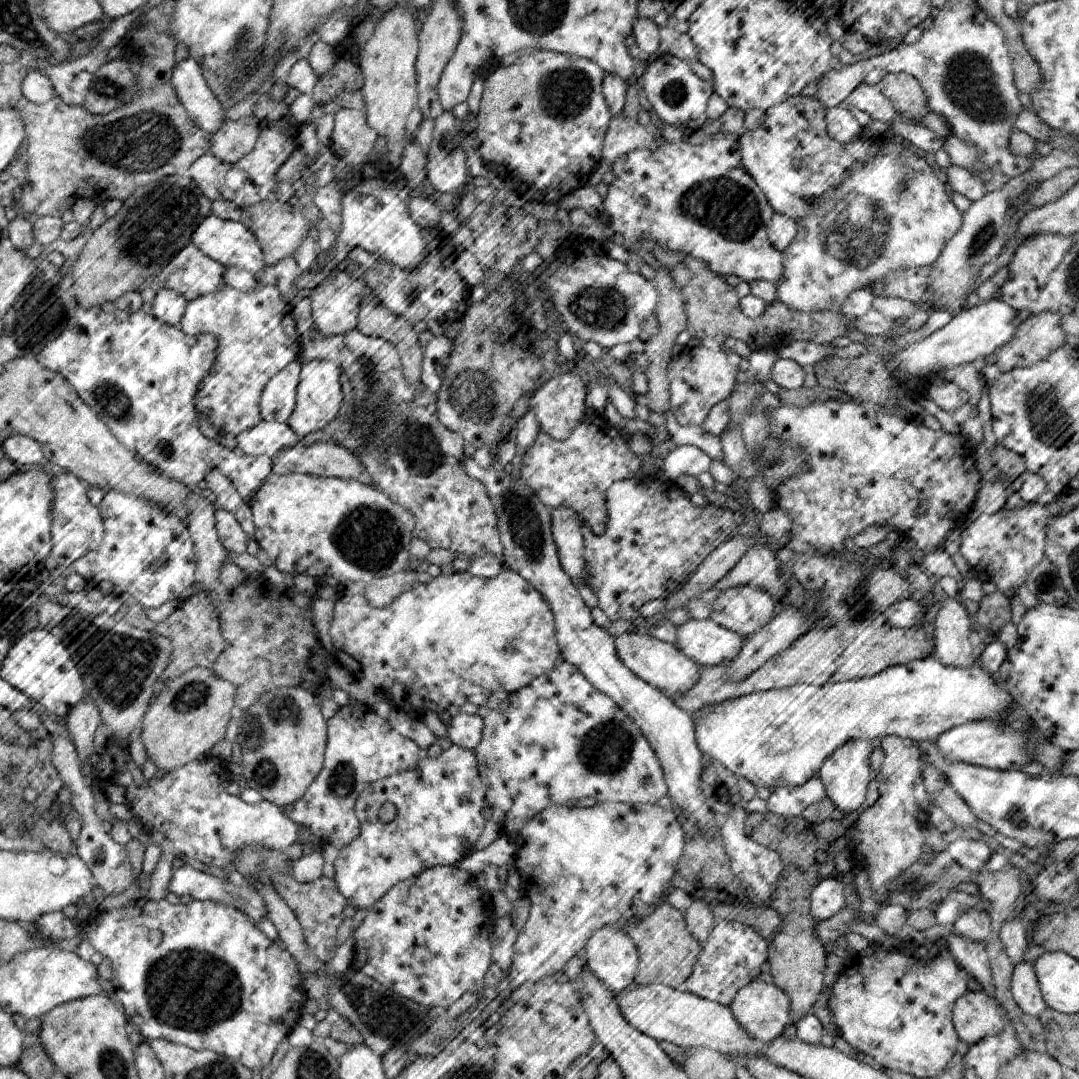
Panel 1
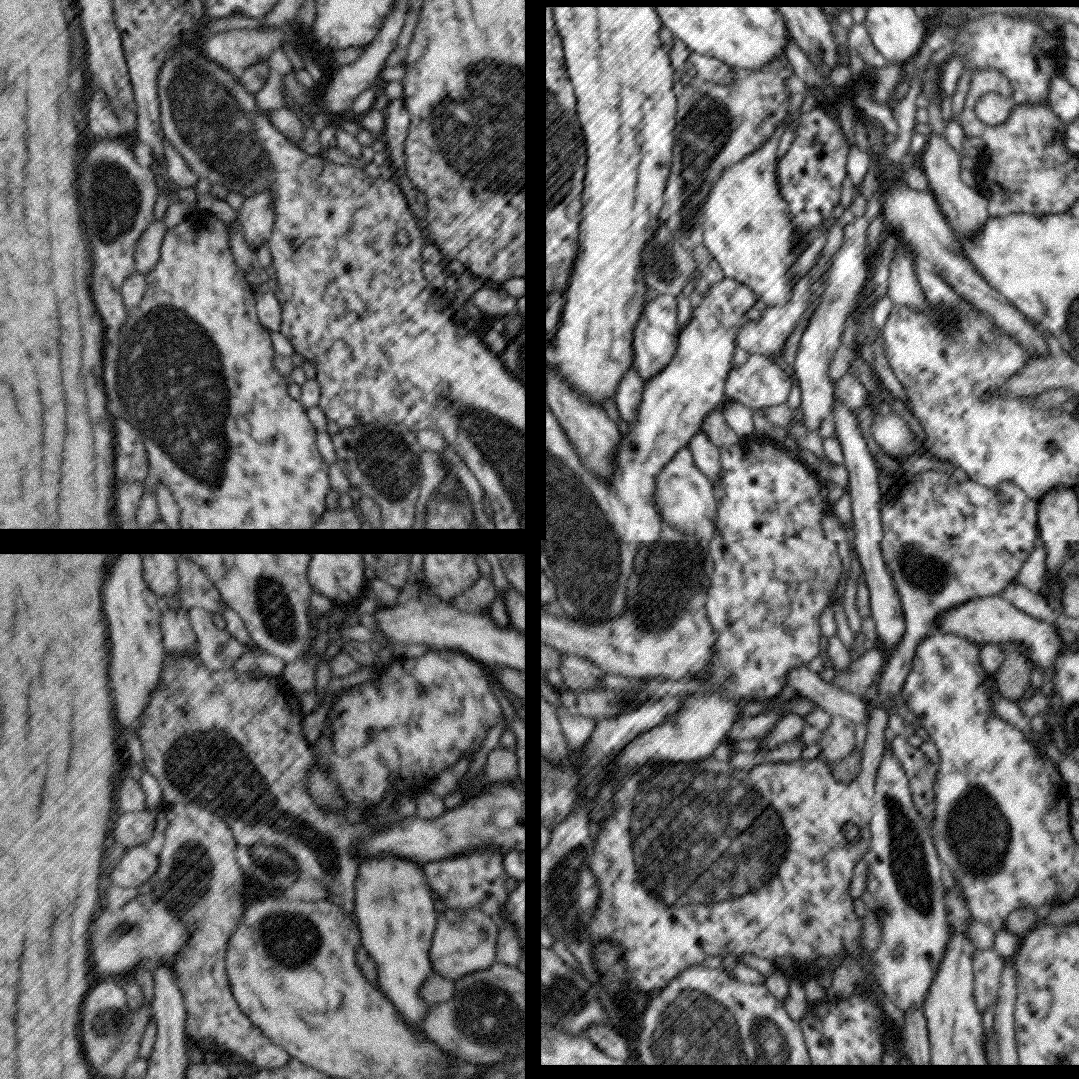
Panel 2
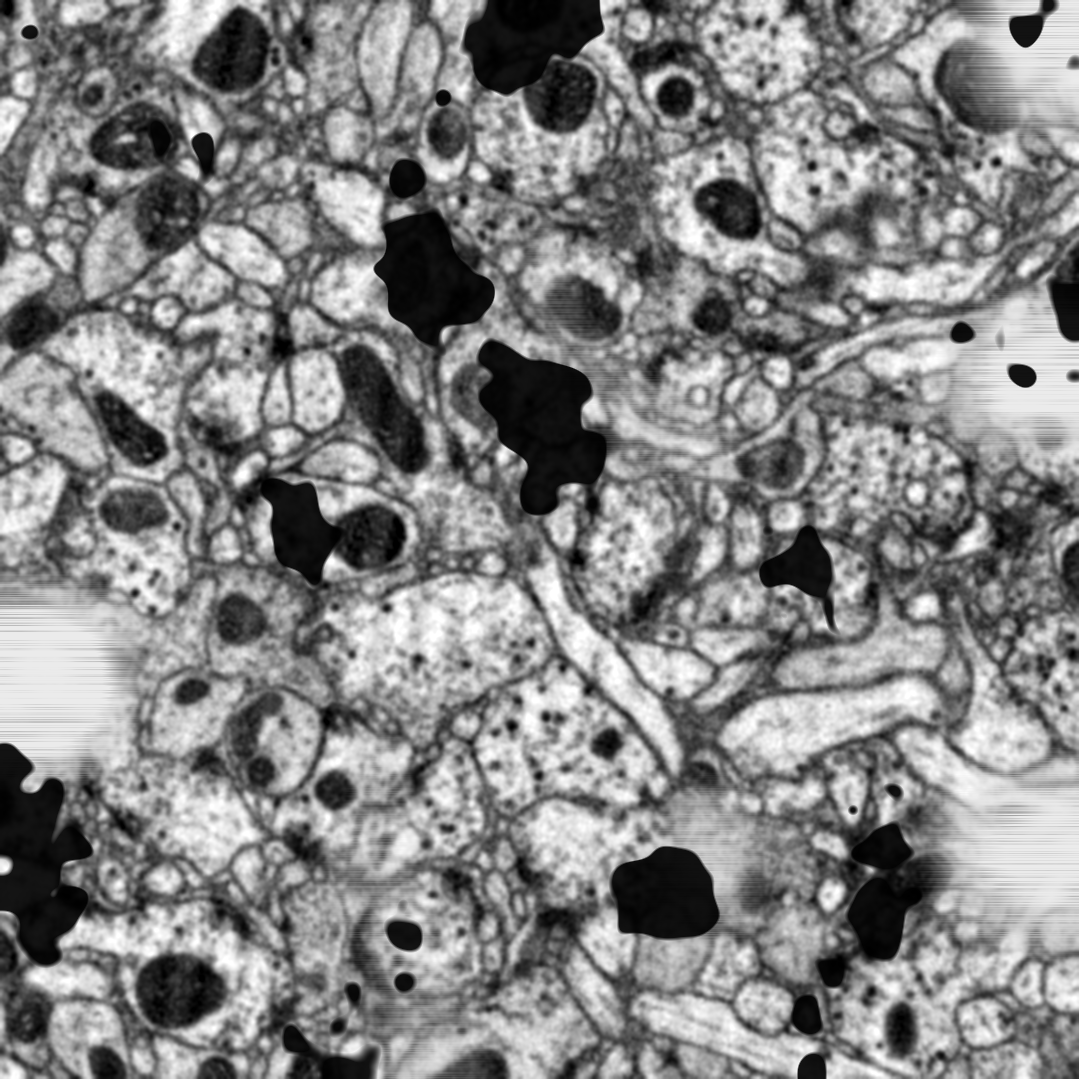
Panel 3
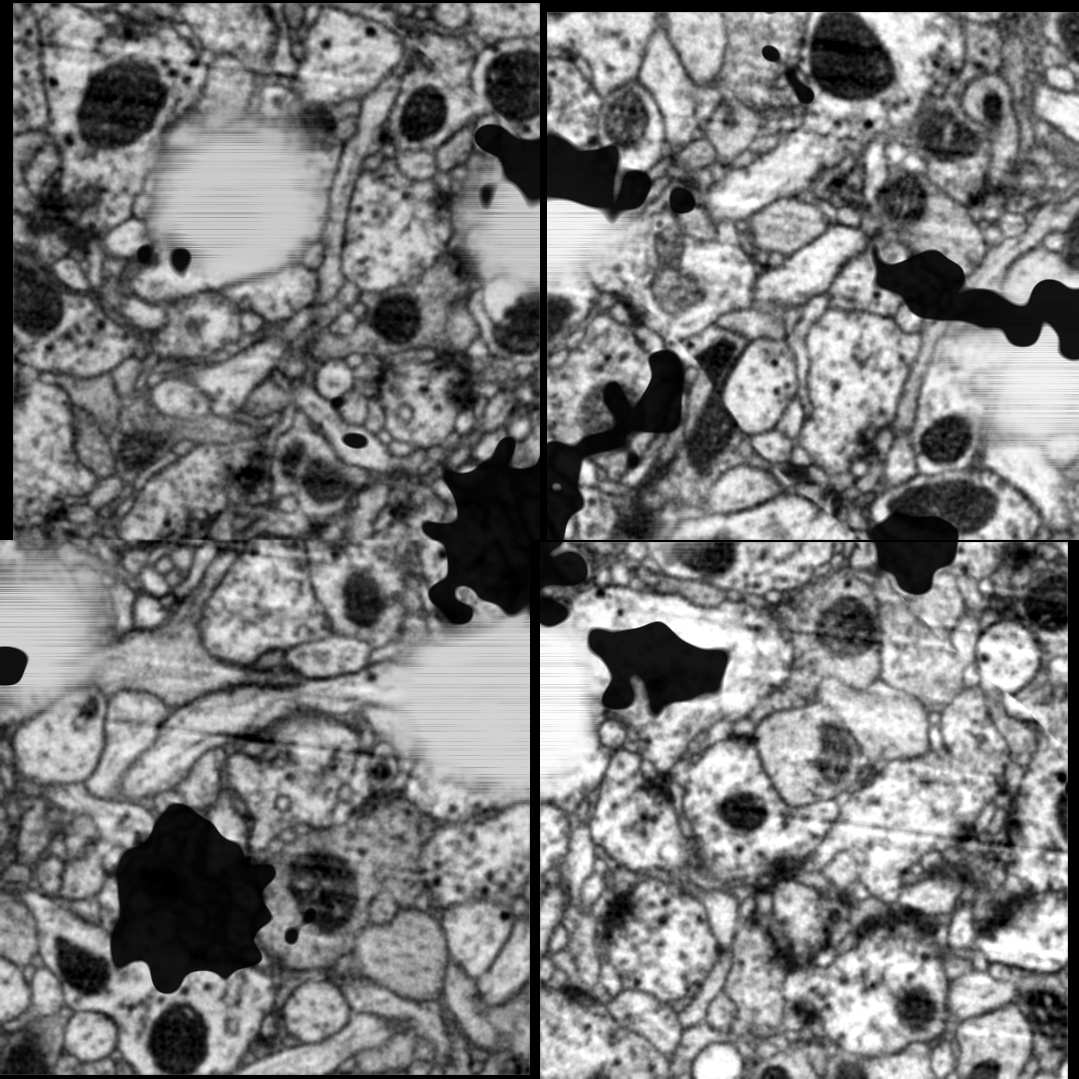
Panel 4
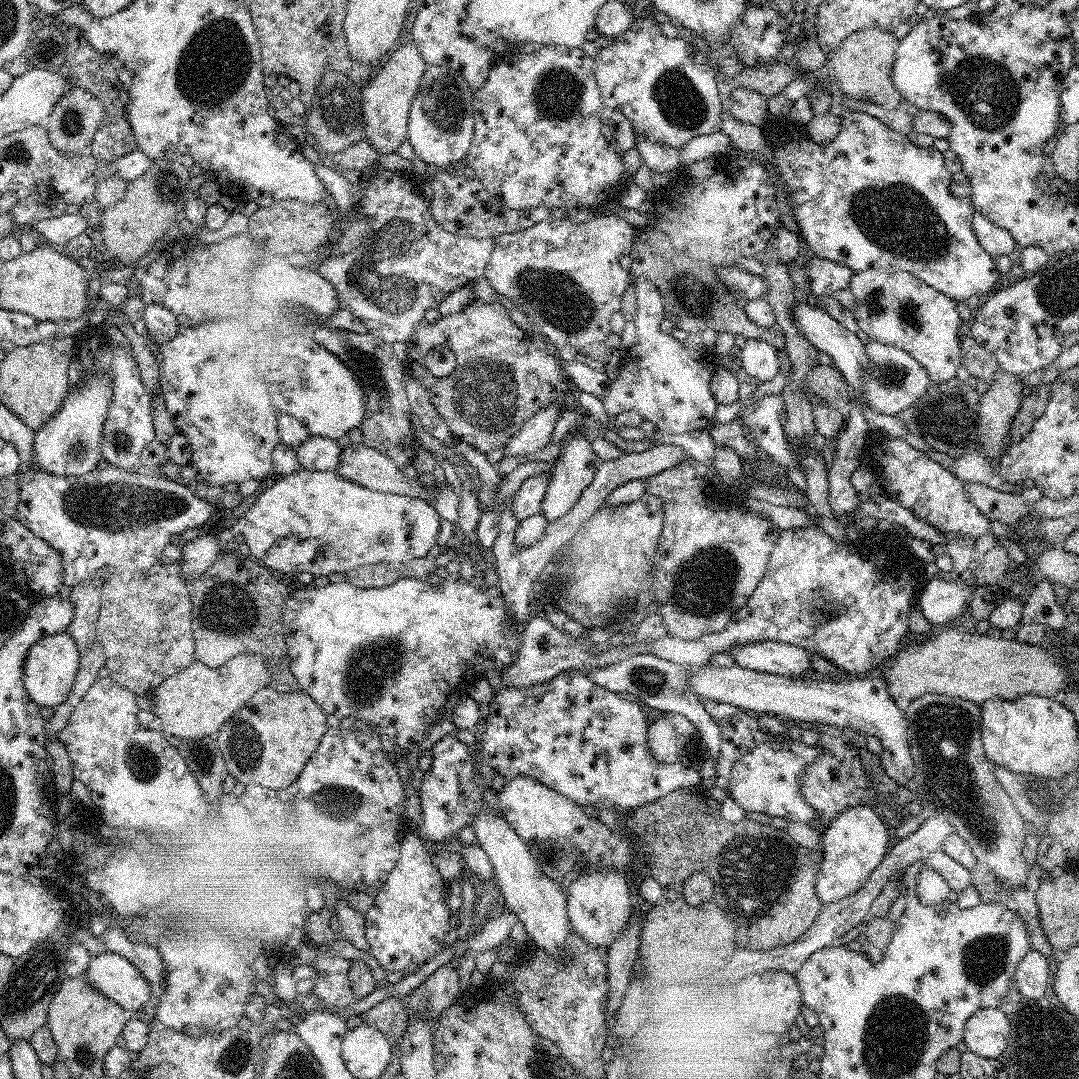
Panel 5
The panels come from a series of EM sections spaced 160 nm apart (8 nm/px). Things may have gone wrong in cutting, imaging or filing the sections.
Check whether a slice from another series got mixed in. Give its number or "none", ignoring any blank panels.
2

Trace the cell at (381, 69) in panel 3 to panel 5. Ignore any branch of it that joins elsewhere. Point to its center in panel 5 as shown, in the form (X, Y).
(374, 16)

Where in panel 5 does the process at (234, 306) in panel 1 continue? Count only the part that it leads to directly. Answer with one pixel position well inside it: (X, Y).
(207, 374)

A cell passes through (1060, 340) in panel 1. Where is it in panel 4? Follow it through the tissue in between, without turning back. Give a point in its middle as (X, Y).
(98, 396)

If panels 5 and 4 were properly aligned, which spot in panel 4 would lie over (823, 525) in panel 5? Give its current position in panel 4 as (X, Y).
(279, 539)

